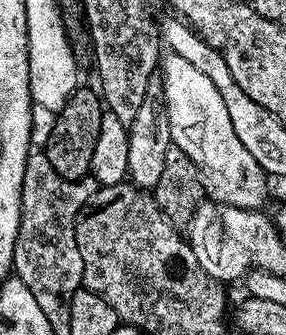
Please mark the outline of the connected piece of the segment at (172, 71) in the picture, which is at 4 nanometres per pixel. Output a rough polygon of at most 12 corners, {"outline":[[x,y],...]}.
{"outline":[[162,56],[171,142],[206,198],[262,208],[269,176],[241,145],[216,86]]}

